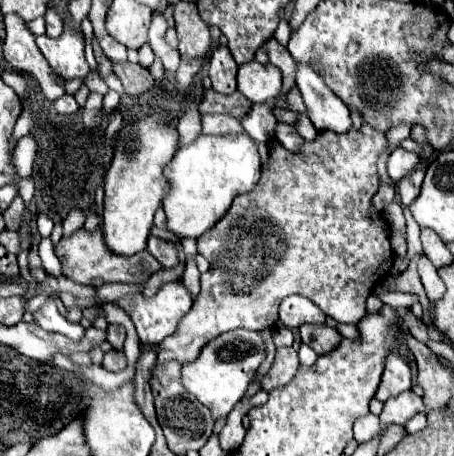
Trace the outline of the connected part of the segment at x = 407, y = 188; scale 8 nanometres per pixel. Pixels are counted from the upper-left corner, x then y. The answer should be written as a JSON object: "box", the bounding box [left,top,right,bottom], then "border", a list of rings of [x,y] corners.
{"box":[397,168,425,204],"border":[[[415,168],[409,176],[405,176],[405,178],[397,184],[401,204],[409,204],[409,202],[419,194],[419,188],[421,188],[421,182],[423,182],[423,174],[425,174],[423,168]]]}

